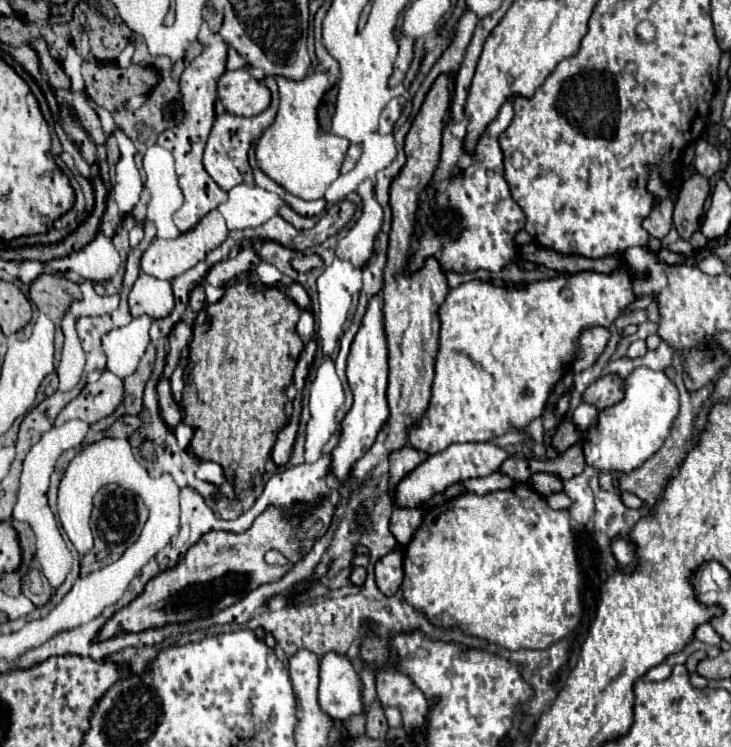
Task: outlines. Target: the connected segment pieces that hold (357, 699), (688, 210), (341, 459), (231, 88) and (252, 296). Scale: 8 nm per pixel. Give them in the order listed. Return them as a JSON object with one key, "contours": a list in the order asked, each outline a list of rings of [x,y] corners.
{"contours":[[[[325,654],[319,670],[319,706],[331,720],[345,720],[363,710],[361,682],[343,654]]],[[[695,172],[679,190],[679,198],[673,210],[673,224],[683,240],[689,240],[695,230],[701,226],[703,204],[711,192],[709,178]]],[[[375,294],[369,300],[367,312],[363,316],[361,328],[351,344],[349,358],[347,358],[347,382],[353,392],[353,406],[345,420],[341,422],[341,440],[335,448],[331,472],[345,484],[349,482],[349,472],[351,466],[371,448],[375,442],[381,426],[389,418],[389,408],[387,408],[387,338],[385,338],[385,328],[383,328],[383,310],[381,310],[381,296]]],[[[245,68],[227,70],[217,84],[219,100],[235,116],[257,116],[271,102],[269,88],[255,80]]],[[[243,278],[239,282],[235,282],[233,286],[227,286],[225,288],[225,294],[219,302],[215,304],[209,304],[207,306],[207,330],[205,332],[197,332],[195,328],[195,338],[189,346],[189,358],[191,358],[191,364],[189,364],[189,372],[187,372],[187,382],[185,382],[185,388],[183,388],[183,398],[181,398],[181,406],[183,406],[183,422],[187,426],[191,426],[195,430],[195,436],[191,440],[191,452],[201,458],[201,460],[213,460],[217,462],[225,474],[235,480],[235,482],[253,482],[255,474],[263,472],[265,468],[265,462],[269,460],[271,456],[271,448],[275,444],[275,438],[277,438],[277,432],[281,430],[281,426],[285,424],[285,404],[287,404],[287,386],[293,382],[293,368],[295,368],[295,362],[303,350],[303,340],[297,336],[295,332],[295,326],[297,326],[297,320],[299,320],[299,314],[301,314],[301,308],[287,296],[283,284],[275,284],[275,286],[265,286],[261,282],[255,282],[255,278]]]]}

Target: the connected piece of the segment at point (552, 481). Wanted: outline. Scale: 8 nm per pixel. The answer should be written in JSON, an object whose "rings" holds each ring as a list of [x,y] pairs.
{"rings":[[[537,472],[531,476],[531,484],[533,488],[541,494],[541,496],[547,496],[547,494],[553,494],[553,492],[559,492],[563,486],[561,486],[561,478],[557,478],[555,474],[547,474],[547,472]]]}

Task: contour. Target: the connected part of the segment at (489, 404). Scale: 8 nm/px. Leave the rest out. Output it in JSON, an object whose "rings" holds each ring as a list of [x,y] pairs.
{"rings":[[[627,268],[611,274],[577,272],[535,280],[531,284],[495,286],[485,280],[451,288],[439,308],[441,336],[435,356],[431,404],[417,428],[409,432],[415,450],[437,454],[453,442],[487,442],[511,428],[523,428],[543,414],[543,408],[575,358],[575,340],[585,326],[611,326],[621,310],[635,300]]]}

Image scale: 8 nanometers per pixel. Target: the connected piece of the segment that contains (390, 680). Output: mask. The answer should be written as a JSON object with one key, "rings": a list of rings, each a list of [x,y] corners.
{"rings":[[[393,668],[381,670],[377,676],[377,702],[385,706],[395,706],[403,714],[405,730],[421,728],[427,718],[427,700],[415,684]]]}

